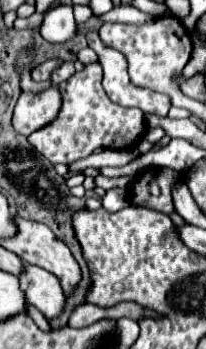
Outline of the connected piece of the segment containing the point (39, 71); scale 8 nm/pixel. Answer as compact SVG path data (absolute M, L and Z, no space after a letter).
M59 57L43 61L41 65L37 65L37 67L33 69L33 79L35 79L35 81L47 81L47 79L49 79L49 75L51 75L51 71L53 71L53 69L57 69L61 63L63 63L63 61L61 61Z

